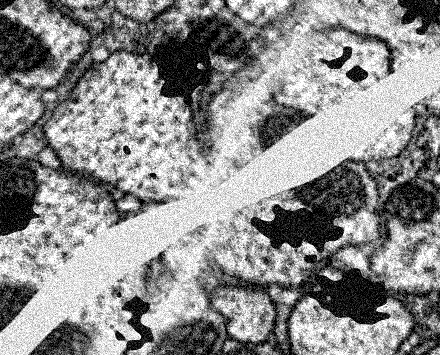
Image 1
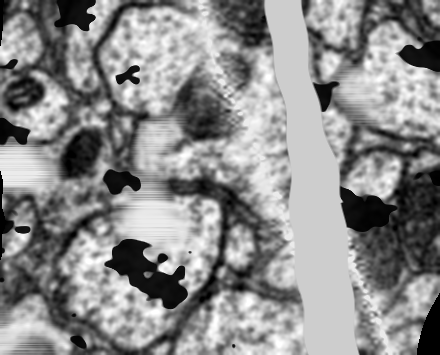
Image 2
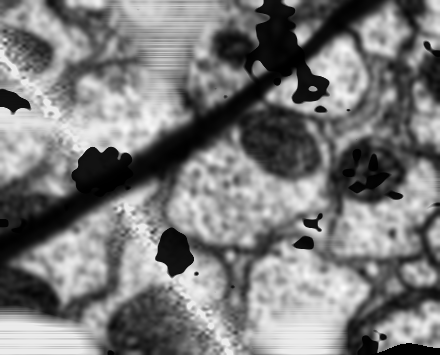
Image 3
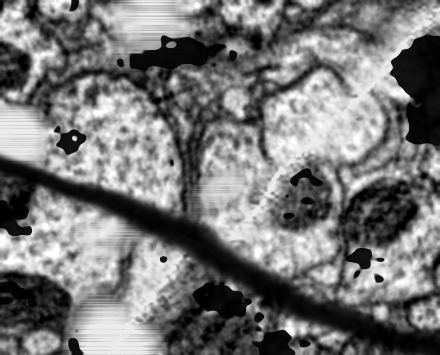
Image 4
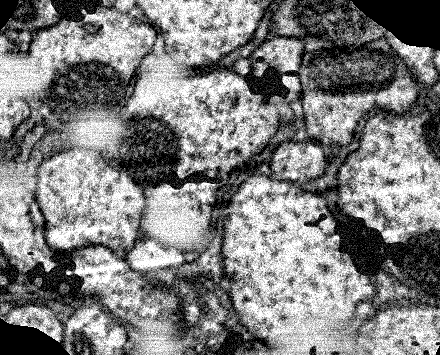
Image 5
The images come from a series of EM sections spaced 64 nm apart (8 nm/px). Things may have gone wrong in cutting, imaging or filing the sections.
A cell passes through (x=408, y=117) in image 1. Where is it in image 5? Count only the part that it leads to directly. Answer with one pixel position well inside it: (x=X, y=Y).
(x=87, y=196)

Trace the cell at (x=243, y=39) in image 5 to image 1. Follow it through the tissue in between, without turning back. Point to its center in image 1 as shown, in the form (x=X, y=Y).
(x=342, y=337)

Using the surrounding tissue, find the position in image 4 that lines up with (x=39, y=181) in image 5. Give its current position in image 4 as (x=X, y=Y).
(x=376, y=107)

